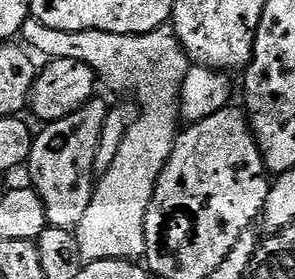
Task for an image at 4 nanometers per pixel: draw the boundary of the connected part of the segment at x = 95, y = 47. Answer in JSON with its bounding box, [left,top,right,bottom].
[21,18,193,262]

